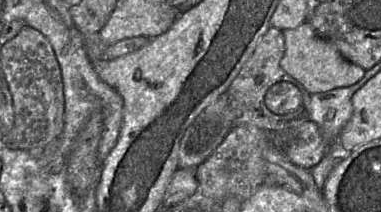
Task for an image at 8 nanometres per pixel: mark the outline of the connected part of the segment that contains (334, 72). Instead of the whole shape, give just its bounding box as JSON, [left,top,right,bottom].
[280,21,365,94]

